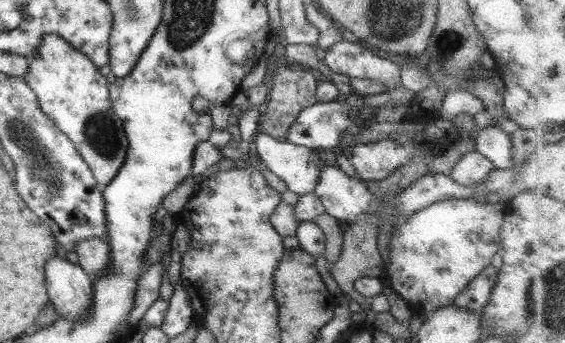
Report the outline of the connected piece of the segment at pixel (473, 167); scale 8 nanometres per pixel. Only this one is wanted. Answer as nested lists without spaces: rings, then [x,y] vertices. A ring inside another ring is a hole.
[[[466,146],[461,159],[456,163],[452,172],[451,179],[461,185],[471,185],[483,182],[495,169],[493,163],[482,153],[470,146]]]

